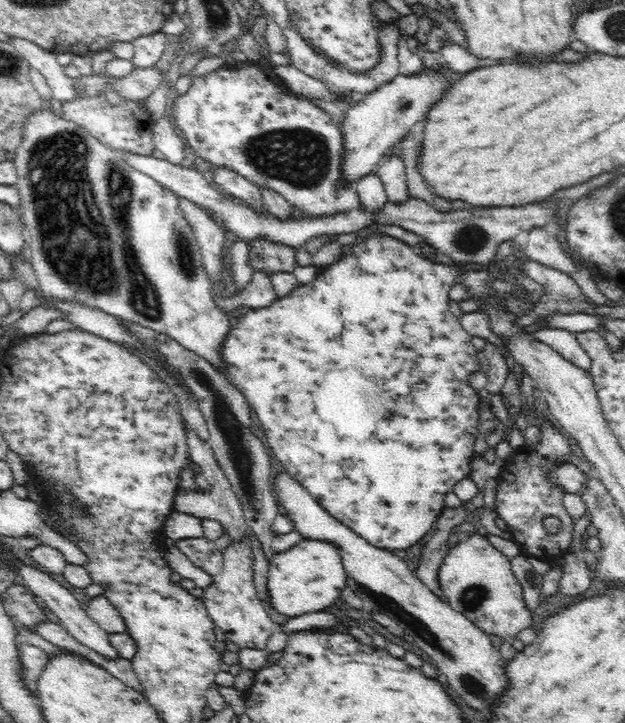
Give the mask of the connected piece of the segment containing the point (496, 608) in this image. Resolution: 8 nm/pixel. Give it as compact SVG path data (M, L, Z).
M472 534L466 542L460 542L460 546L452 548L448 552L448 556L442 560L442 566L438 572L438 581L440 581L440 589L448 600L448 605L456 612L466 616L468 620L486 631L487 634L516 640L516 637L523 638L527 631L532 631L532 624L534 624L532 610L526 607L526 603L524 603L524 591L522 591L522 585L514 575L510 559L489 543L487 537Z

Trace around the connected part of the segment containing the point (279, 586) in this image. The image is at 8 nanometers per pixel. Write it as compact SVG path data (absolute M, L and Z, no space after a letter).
M304 539L284 552L278 552L268 561L268 586L271 606L288 617L302 616L310 612L326 611L342 602L342 590L346 588L345 572L339 562L338 552L326 541Z

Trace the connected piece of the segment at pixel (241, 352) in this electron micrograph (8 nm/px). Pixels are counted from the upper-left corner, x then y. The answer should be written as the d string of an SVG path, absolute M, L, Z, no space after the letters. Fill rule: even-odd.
M376 236L364 244L352 246L352 252L346 254L336 266L330 266L320 272L308 286L296 288L292 294L282 296L282 300L274 300L266 308L250 309L250 312L236 318L232 332L229 328L219 342L219 358L223 368L233 385L245 395L247 405L256 414L260 422L260 430L264 430L264 443L272 457L280 462L287 473L295 478L305 489L317 499L330 515L340 523L360 534L366 542L386 550L408 550L414 543L430 534L434 522L442 513L444 494L454 490L454 486L470 476L470 460L476 455L475 442L479 437L478 426L481 399L479 392L474 391L468 380L474 372L480 370L480 360L472 345L472 336L460 325L458 317L450 310L450 288L458 284L458 274L462 269L456 266L443 265L421 256L416 249L394 236ZM451 406L468 410L468 416L444 416L442 411Z

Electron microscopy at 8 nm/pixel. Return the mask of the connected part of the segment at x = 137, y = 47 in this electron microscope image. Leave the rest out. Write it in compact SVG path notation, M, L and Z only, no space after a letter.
M153 33L139 37L132 42L134 48L133 65L135 68L150 68L161 60L162 54L167 58L171 47L163 33Z

